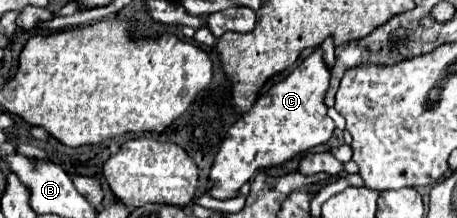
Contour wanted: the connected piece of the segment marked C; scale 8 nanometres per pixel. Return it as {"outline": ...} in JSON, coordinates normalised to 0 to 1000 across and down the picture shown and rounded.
{"outline":[[[694,220],[628,358],[606,376],[584,431],[567,440],[554,495],[501,587],[457,789],[457,835],[466,844],[457,899],[475,917],[514,908],[523,862],[554,817],[554,789],[619,761],[646,716],[711,661],[733,596],[729,550],[716,541],[716,486],[707,468],[716,404],[720,321],[702,266],[702,229]]]}

